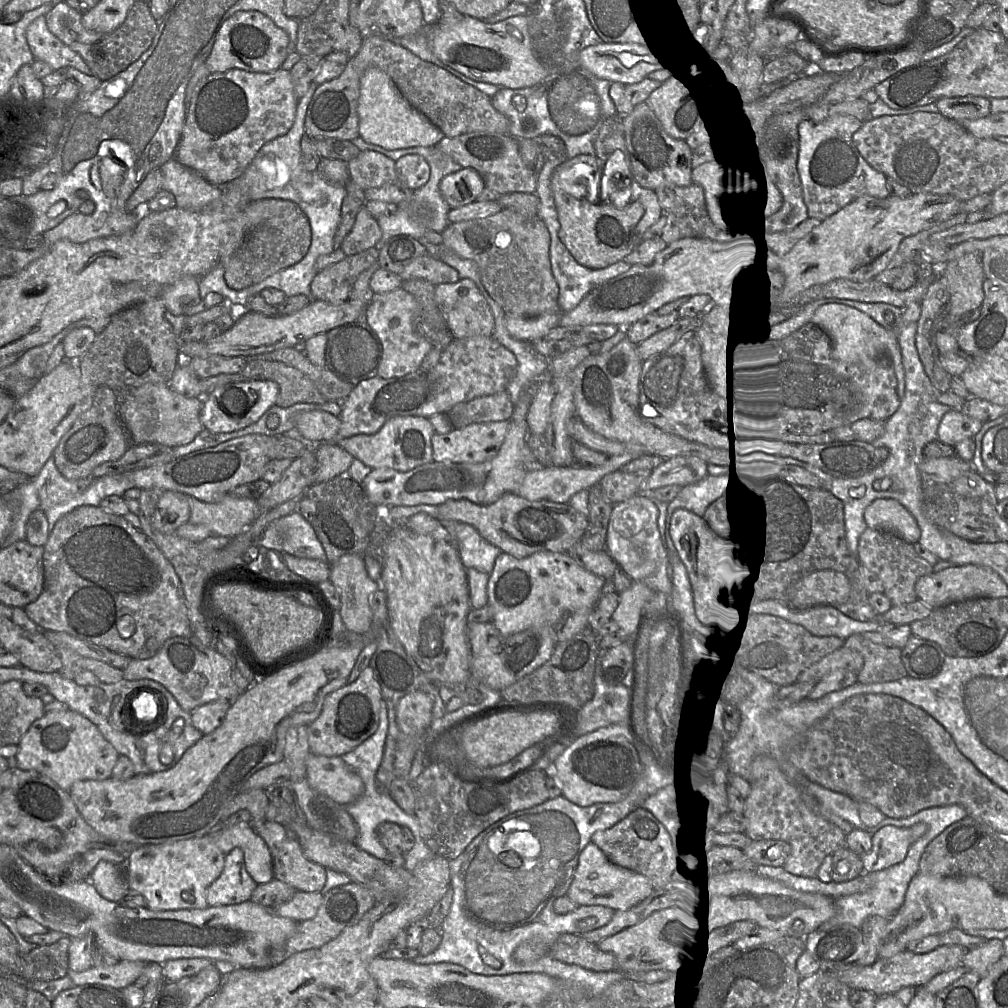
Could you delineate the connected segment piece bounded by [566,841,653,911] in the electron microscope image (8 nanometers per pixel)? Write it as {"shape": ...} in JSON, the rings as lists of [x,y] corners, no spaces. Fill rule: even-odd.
{"shape":[[[589,842],[581,851],[573,880],[566,896],[577,906],[604,906],[614,911],[627,910],[650,895],[653,887],[646,877],[611,863],[604,853]]]}

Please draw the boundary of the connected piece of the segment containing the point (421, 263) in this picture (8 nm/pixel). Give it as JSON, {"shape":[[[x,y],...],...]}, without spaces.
{"shape":[[[428,252],[411,261],[398,275],[403,281],[424,279],[435,286],[442,283],[455,283],[460,280],[455,268]]]}

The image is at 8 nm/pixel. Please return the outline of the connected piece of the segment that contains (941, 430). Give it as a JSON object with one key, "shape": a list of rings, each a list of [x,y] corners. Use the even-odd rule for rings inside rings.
{"shape":[[[951,409],[942,418],[938,428],[938,440],[954,445],[965,438],[973,438],[984,423],[965,415],[961,410]]]}

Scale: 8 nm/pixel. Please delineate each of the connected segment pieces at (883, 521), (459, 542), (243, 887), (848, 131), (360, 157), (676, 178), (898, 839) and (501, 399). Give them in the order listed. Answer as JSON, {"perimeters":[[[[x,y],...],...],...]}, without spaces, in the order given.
{"perimeters":[[[[875,499],[866,509],[865,519],[868,527],[891,532],[908,543],[916,544],[920,539],[915,517],[896,499]]],[[[461,523],[456,535],[456,547],[466,569],[475,568],[491,574],[500,548],[486,541],[470,524]]],[[[234,848],[226,855],[220,876],[207,888],[208,906],[246,902],[257,885],[246,869],[243,850]]],[[[850,115],[833,116],[820,123],[809,119],[799,123],[797,170],[809,217],[823,221],[863,195],[889,196],[886,176],[872,168],[853,144],[852,136],[862,123]]],[[[361,150],[355,158],[348,161],[348,171],[350,180],[363,190],[398,180],[395,161],[371,150]]],[[[645,102],[634,106],[630,114],[620,118],[624,127],[632,177],[640,186],[656,190],[661,185],[686,187],[692,184],[692,149],[685,140],[667,134]]],[[[917,823],[909,828],[885,826],[872,835],[872,849],[861,855],[864,873],[878,872],[901,863],[910,846],[928,830],[925,823]]],[[[507,390],[454,405],[447,413],[454,428],[472,423],[510,420],[514,405]]]]}

